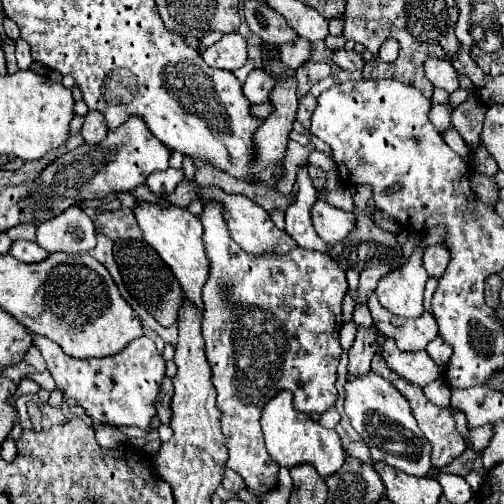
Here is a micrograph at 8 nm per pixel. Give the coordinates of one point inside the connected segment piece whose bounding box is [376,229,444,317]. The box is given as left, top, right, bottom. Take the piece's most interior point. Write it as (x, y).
(401, 292)

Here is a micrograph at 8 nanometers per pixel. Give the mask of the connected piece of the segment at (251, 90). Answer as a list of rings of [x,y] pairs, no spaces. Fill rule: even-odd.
[[[254,69],[250,71],[246,83],[244,83],[244,97],[254,105],[254,103],[264,103],[268,101],[268,93],[272,91],[272,81],[274,77],[266,75],[266,71],[262,69]]]

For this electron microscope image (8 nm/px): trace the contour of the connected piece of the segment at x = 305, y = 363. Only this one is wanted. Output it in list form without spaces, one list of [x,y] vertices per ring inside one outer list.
[[[212,201],[210,205],[204,203],[204,211],[200,213],[200,221],[204,225],[204,243],[206,243],[206,255],[210,259],[210,277],[204,285],[204,291],[202,291],[202,301],[204,301],[204,321],[202,321],[202,333],[204,333],[204,341],[206,341],[206,357],[210,361],[210,367],[212,367],[212,381],[214,381],[214,387],[218,391],[218,399],[216,399],[216,407],[220,409],[222,413],[222,435],[224,435],[224,441],[226,441],[226,447],[228,447],[228,467],[234,469],[238,475],[242,475],[246,487],[260,495],[260,493],[266,493],[276,481],[278,481],[278,463],[268,455],[266,447],[264,447],[264,437],[262,437],[262,427],[260,427],[260,415],[262,415],[262,409],[264,405],[274,397],[278,395],[280,391],[292,391],[293,404],[296,411],[300,413],[306,413],[306,415],[322,415],[326,413],[330,407],[334,407],[336,399],[338,399],[338,391],[336,391],[336,367],[338,367],[338,359],[342,355],[342,347],[340,347],[340,327],[342,327],[342,297],[344,293],[348,291],[348,281],[346,281],[346,273],[340,269],[338,263],[334,263],[326,253],[320,253],[320,251],[308,251],[308,249],[292,249],[290,253],[282,255],[282,257],[252,257],[252,255],[246,255],[240,245],[228,235],[228,225],[224,223],[224,207],[220,207],[220,203]]]

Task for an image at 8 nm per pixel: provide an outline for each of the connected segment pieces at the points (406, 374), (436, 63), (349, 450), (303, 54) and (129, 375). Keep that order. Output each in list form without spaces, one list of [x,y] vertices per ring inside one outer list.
[[[386,339],[382,345],[382,357],[388,367],[414,385],[428,385],[442,375],[440,367],[426,355],[426,351],[406,353],[396,347],[394,339]]]
[[[428,59],[426,61],[426,77],[432,81],[434,87],[440,87],[448,93],[452,93],[460,87],[456,69],[452,67],[450,61],[444,61],[444,59]]]
[[[350,441],[348,447],[346,447],[346,455],[348,457],[356,457],[364,463],[370,463],[372,457],[370,457],[370,451],[368,451],[368,445],[364,441]]]
[[[296,37],[292,43],[280,45],[280,61],[282,61],[282,65],[286,65],[290,69],[302,67],[308,61],[310,53],[312,53],[310,43],[302,37]]]
[[[32,335],[32,345],[40,349],[56,385],[68,399],[82,407],[94,423],[134,425],[144,431],[150,429],[150,419],[156,413],[154,401],[166,371],[166,361],[150,337],[138,337],[124,351],[102,359],[74,359],[66,355],[58,343],[40,335]]]

